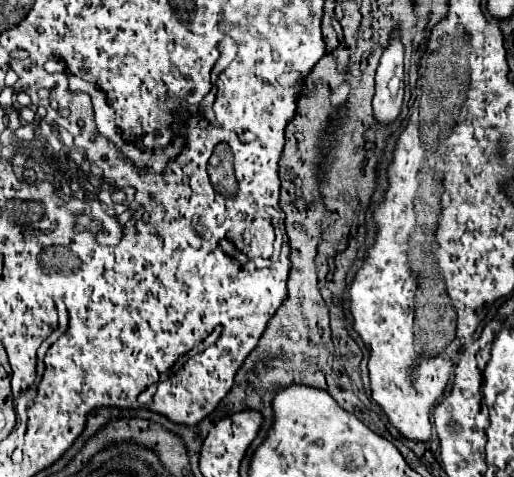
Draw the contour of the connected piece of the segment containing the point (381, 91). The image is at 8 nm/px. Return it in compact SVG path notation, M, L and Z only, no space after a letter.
M395 35L395 39L391 39L391 45L385 49L385 53L381 57L377 77L375 77L373 115L375 115L377 123L387 125L387 123L395 121L397 115L401 113L401 103L403 103L403 45L401 45L399 37Z

